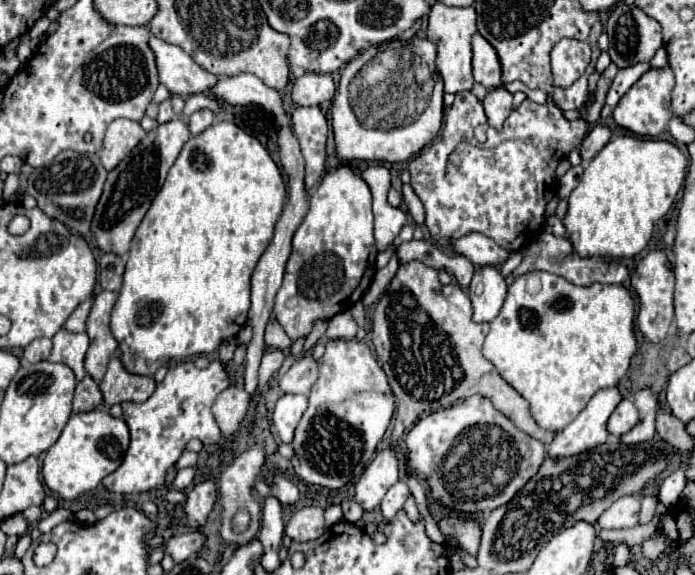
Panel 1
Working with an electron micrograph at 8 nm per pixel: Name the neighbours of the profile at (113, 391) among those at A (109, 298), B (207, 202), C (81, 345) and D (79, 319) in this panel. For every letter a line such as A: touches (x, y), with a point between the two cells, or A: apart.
A: touches (107, 365)
B: touches (132, 372)
C: apart
D: apart

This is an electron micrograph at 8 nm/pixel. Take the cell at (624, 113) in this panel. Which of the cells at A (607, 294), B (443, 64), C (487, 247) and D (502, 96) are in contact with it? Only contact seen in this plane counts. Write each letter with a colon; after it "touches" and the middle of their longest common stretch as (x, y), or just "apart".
A: apart
B: apart
C: apart
D: apart

